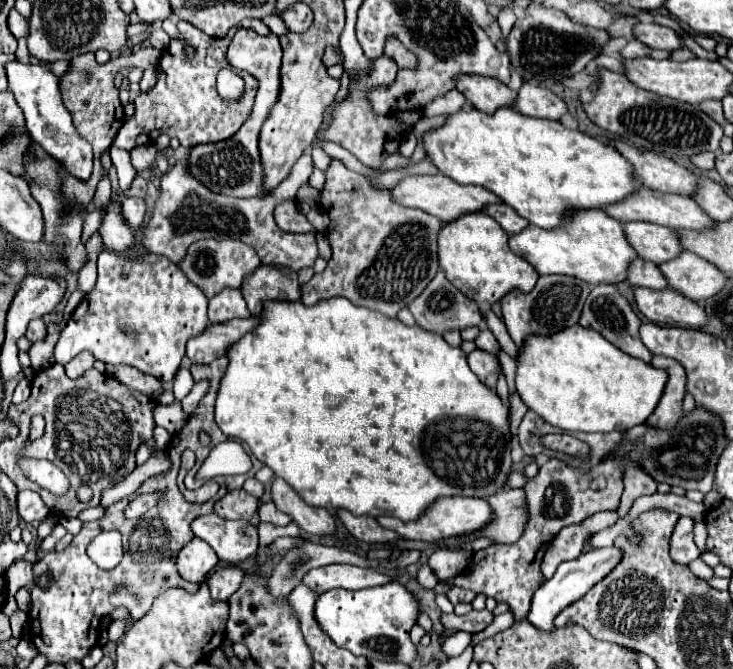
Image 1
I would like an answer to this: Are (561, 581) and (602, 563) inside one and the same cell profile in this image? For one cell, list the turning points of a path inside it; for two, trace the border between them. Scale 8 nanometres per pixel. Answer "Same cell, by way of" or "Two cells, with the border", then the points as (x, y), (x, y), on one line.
Same cell, by way of (583, 581)

